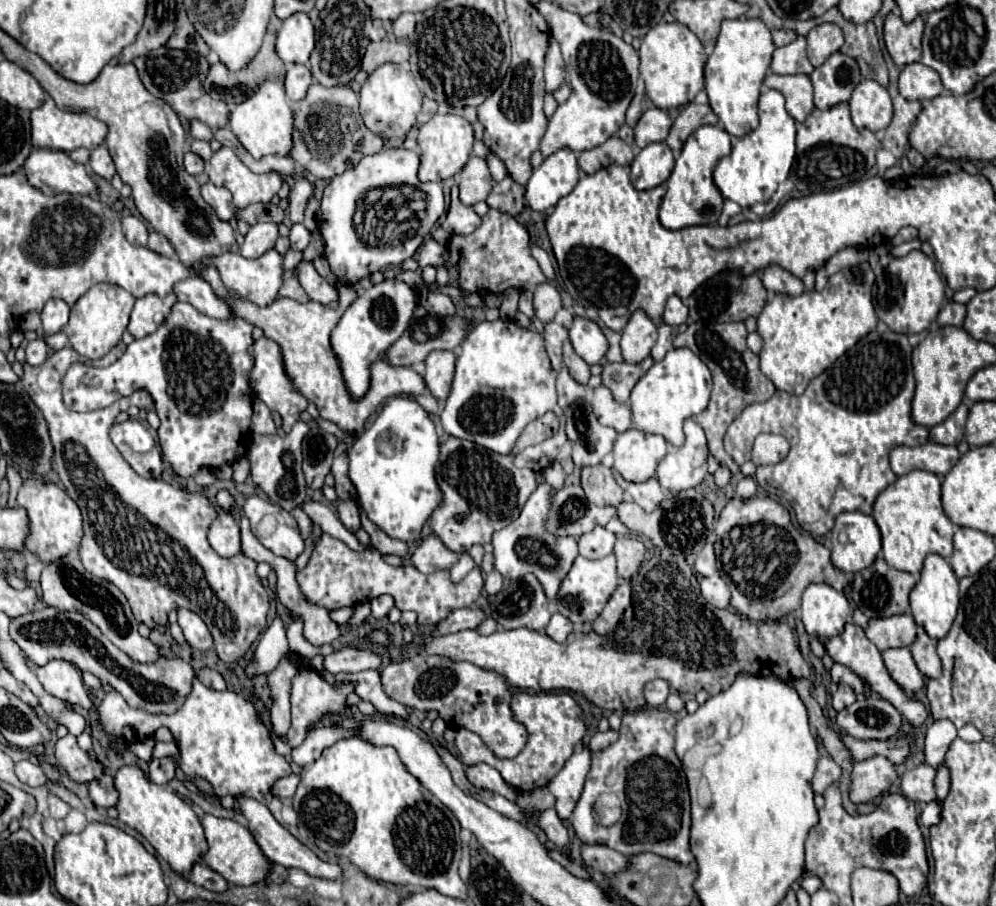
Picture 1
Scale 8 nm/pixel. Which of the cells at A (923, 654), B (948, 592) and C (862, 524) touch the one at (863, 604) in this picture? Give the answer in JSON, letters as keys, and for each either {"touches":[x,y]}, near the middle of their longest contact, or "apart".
{"A":"apart","B":{"touches":[909,593]},"C":{"touches":[866,567]}}

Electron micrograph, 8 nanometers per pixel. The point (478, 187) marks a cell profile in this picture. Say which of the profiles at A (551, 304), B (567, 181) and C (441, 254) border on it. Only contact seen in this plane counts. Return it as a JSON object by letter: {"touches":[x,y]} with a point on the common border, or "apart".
{"A":"apart","B":"apart","C":"apart"}

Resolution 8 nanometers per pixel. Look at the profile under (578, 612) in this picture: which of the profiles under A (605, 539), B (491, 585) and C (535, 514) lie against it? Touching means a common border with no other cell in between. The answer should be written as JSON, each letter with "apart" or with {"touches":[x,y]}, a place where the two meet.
{"A":{"touches":[593,559]},"B":"apart","C":{"touches":[564,578]}}

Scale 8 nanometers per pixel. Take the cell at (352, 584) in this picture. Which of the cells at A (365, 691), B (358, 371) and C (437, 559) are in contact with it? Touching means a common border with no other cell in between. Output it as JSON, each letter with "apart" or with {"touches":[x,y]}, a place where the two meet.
{"A":"apart","B":"apart","C":{"touches":[427,573]}}

